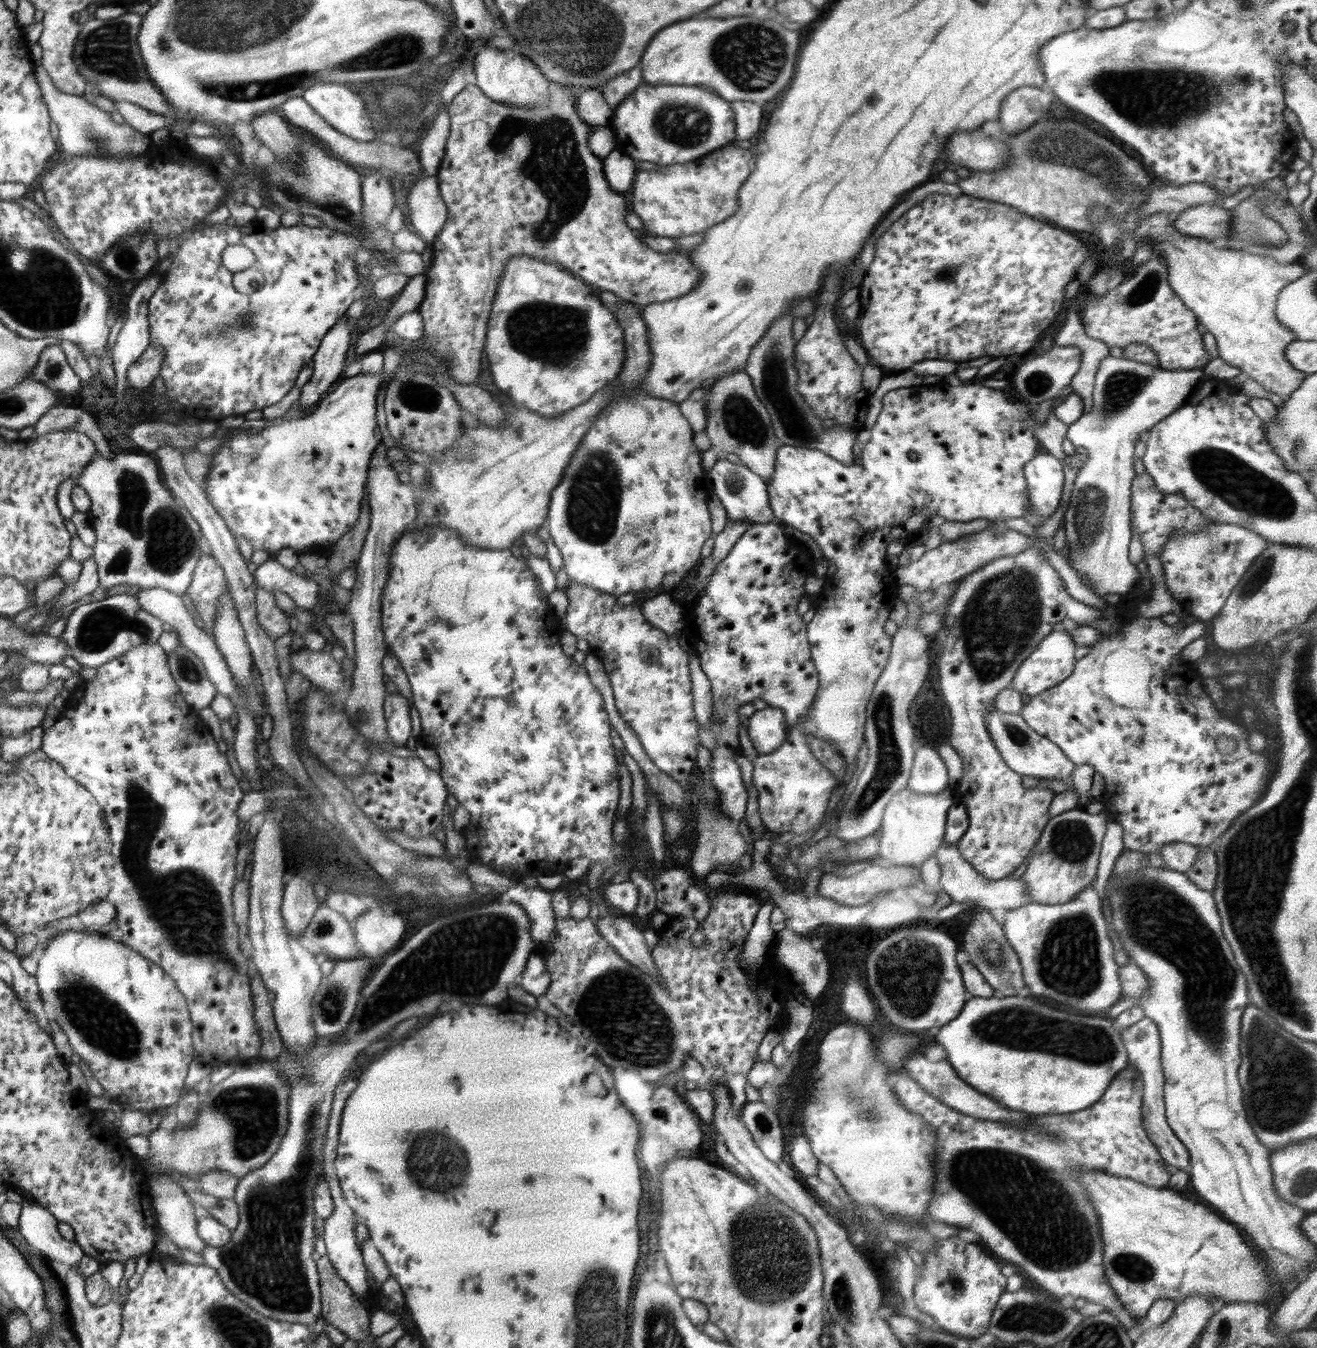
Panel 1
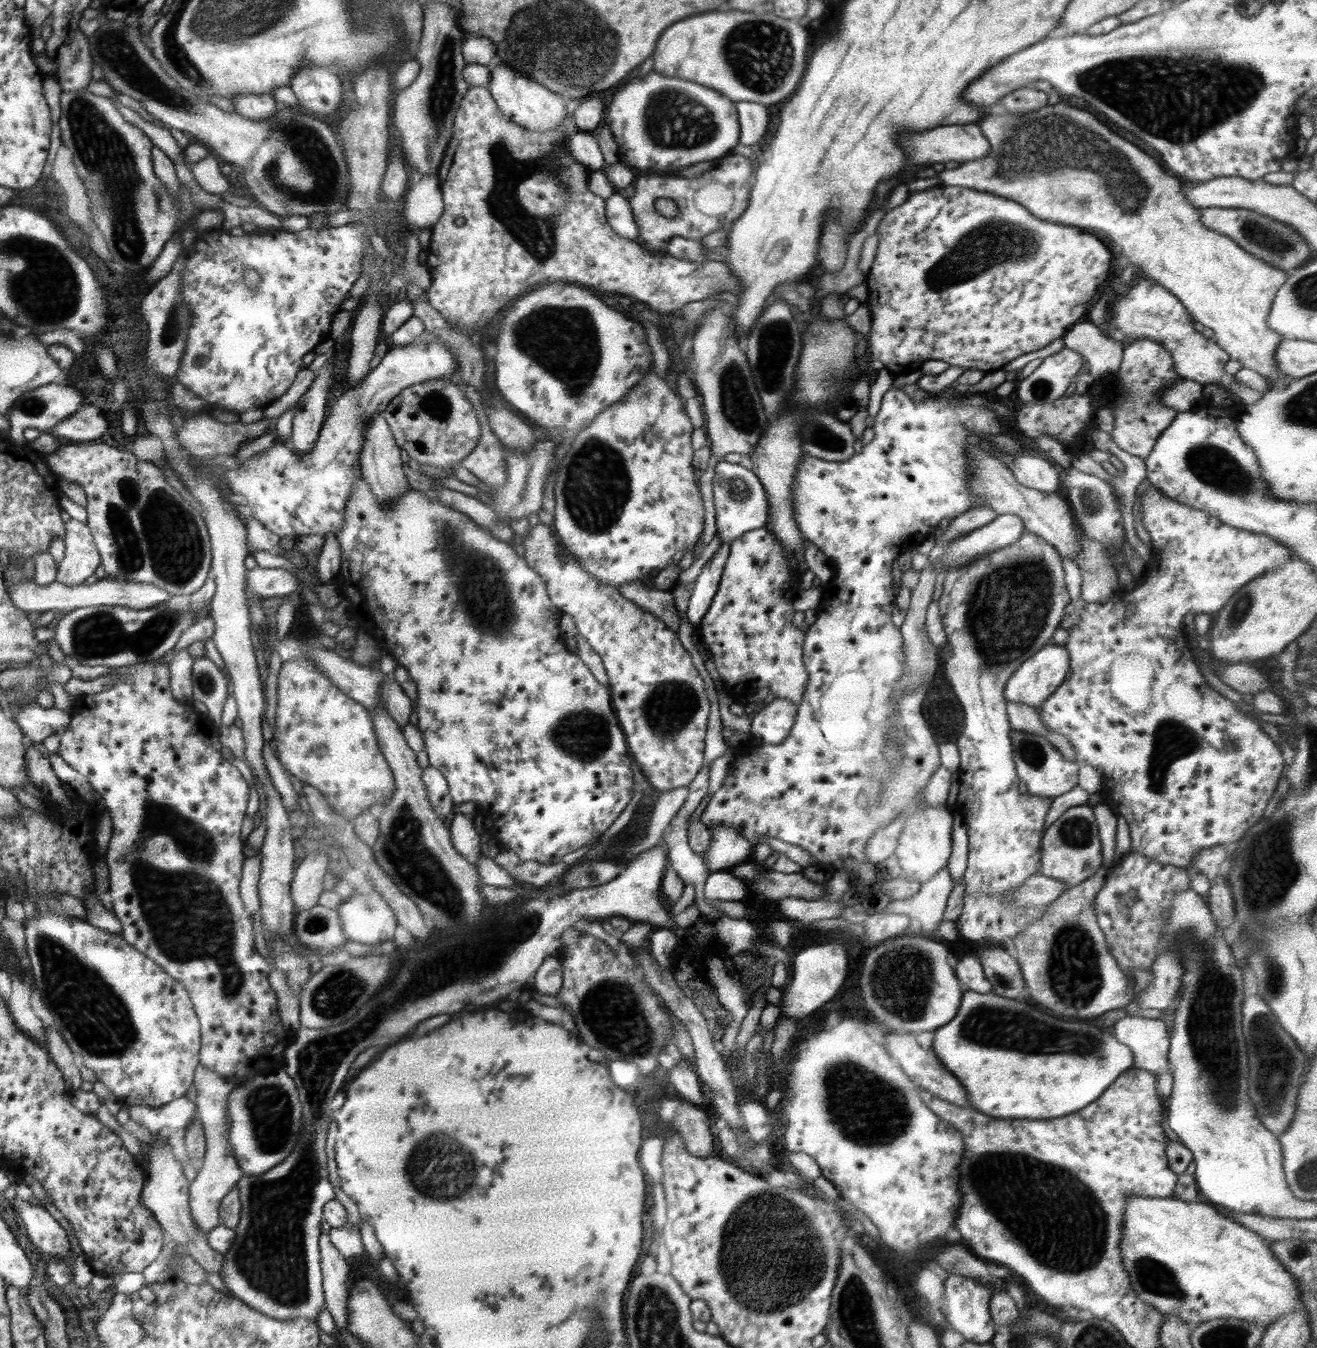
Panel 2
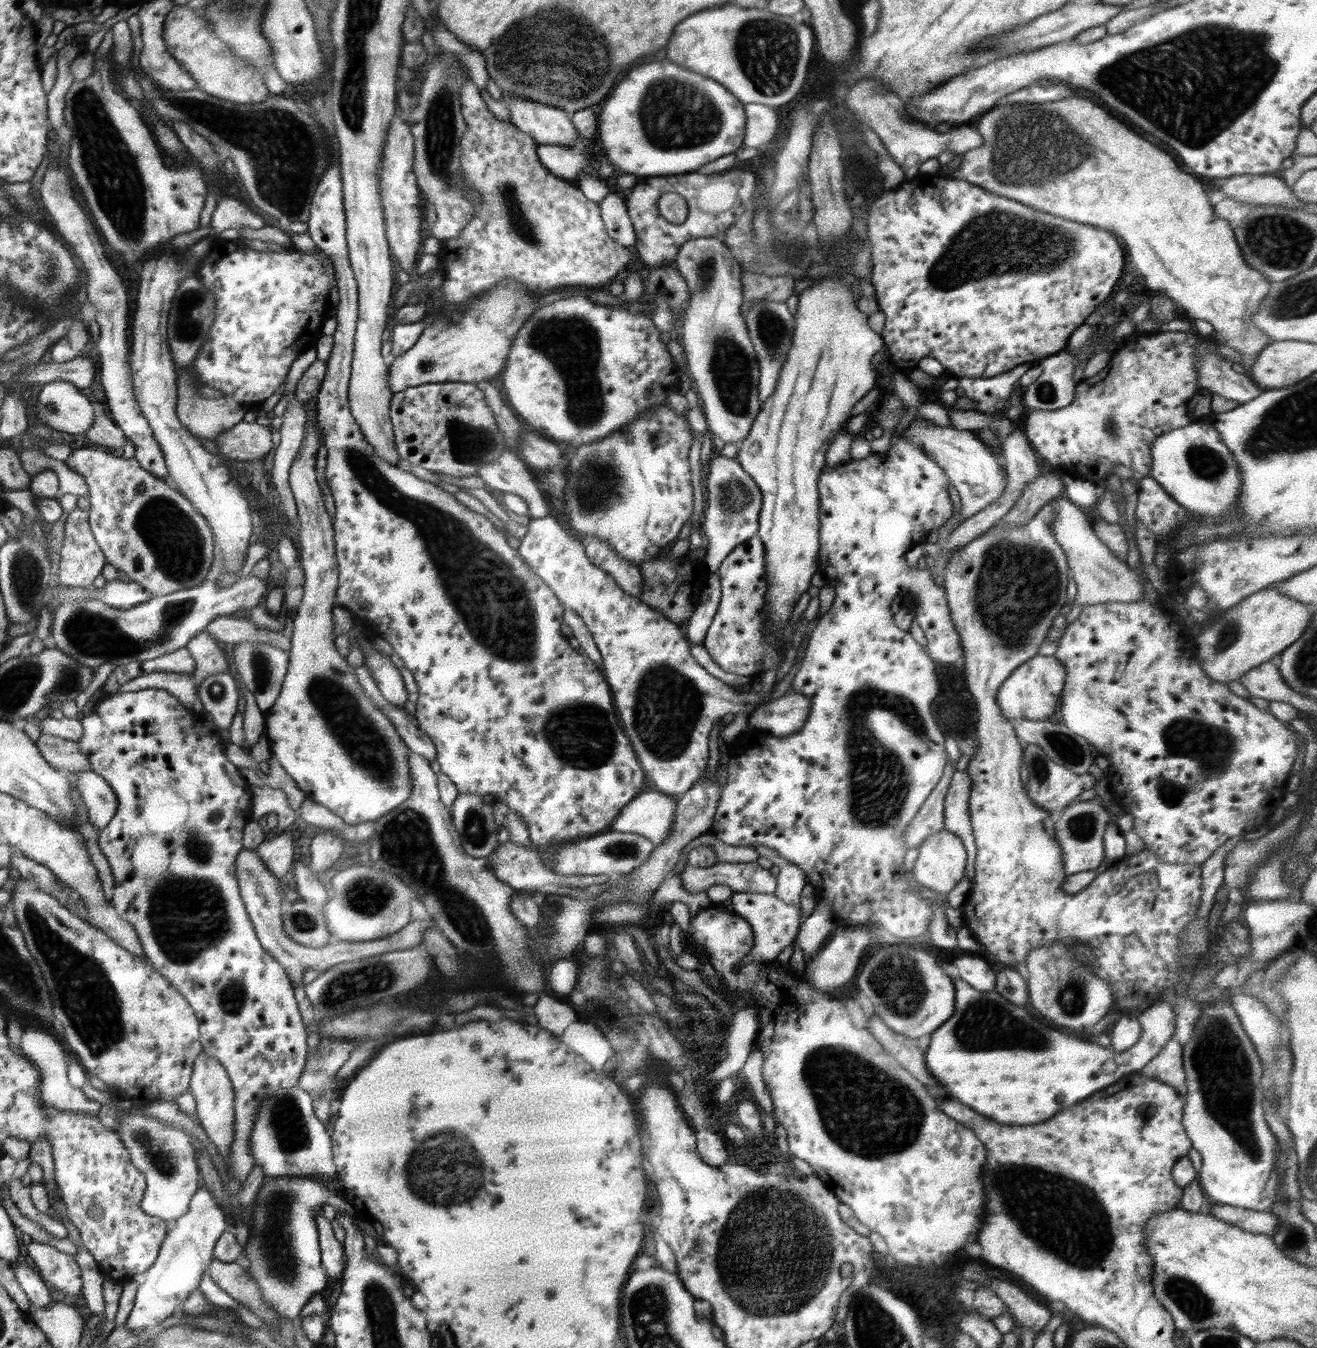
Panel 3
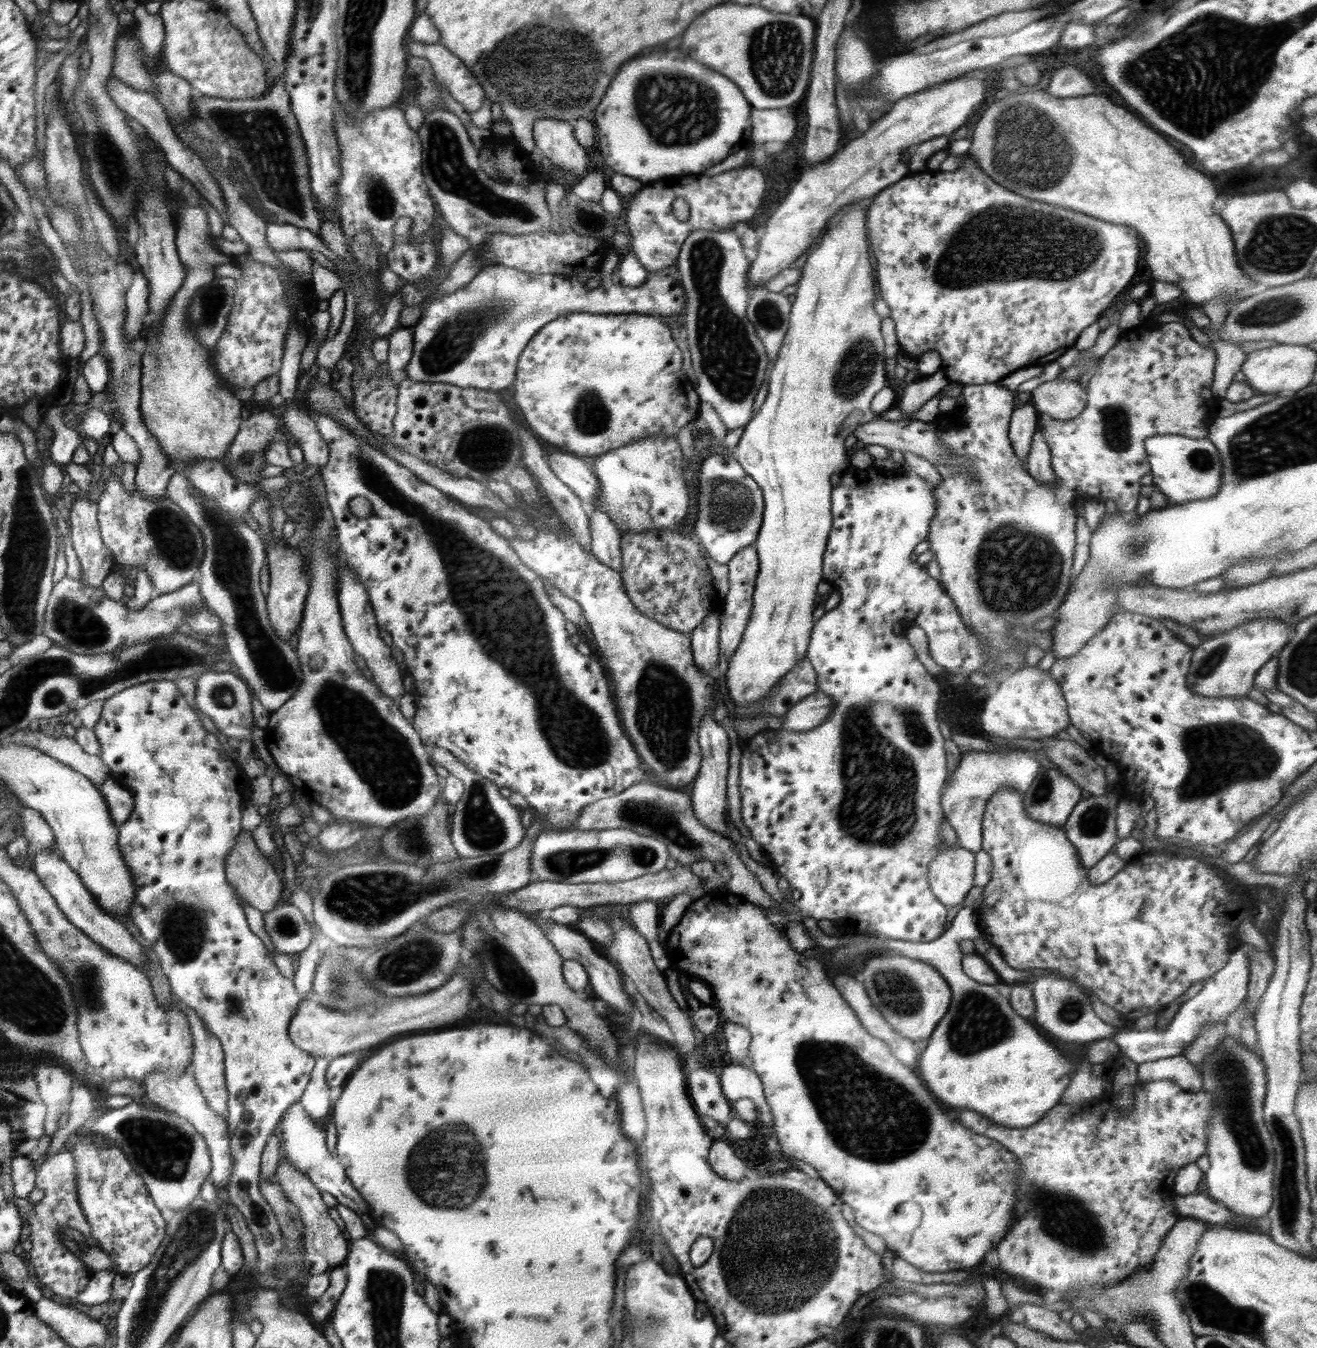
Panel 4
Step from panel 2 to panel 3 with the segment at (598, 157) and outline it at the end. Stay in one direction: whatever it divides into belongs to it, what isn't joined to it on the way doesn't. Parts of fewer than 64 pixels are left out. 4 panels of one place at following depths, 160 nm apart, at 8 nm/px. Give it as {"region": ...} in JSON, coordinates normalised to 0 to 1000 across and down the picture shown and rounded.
{"region":[[[409,108],[408,115],[410,121],[422,130],[430,134],[437,134],[440,128],[448,122],[451,122],[451,116],[445,115],[445,113],[436,111],[436,108]]]}

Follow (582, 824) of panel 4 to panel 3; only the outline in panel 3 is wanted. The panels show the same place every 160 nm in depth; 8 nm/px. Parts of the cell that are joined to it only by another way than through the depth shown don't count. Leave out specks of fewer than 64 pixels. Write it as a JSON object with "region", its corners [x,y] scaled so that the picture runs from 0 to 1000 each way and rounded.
{"region":[[[500,586],[487,588],[467,605],[465,616],[490,620],[500,628],[509,618],[513,596],[512,591]]]}

